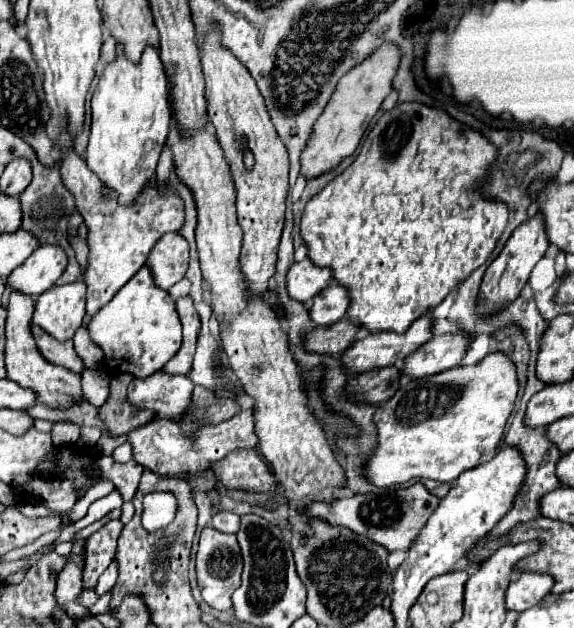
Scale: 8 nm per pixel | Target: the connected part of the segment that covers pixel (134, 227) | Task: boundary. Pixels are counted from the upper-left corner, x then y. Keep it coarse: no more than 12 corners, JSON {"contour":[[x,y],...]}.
{"contour":[[60,133],[60,175],[88,227],[88,315],[182,227],[170,189],[134,207],[102,197],[98,177]]}

